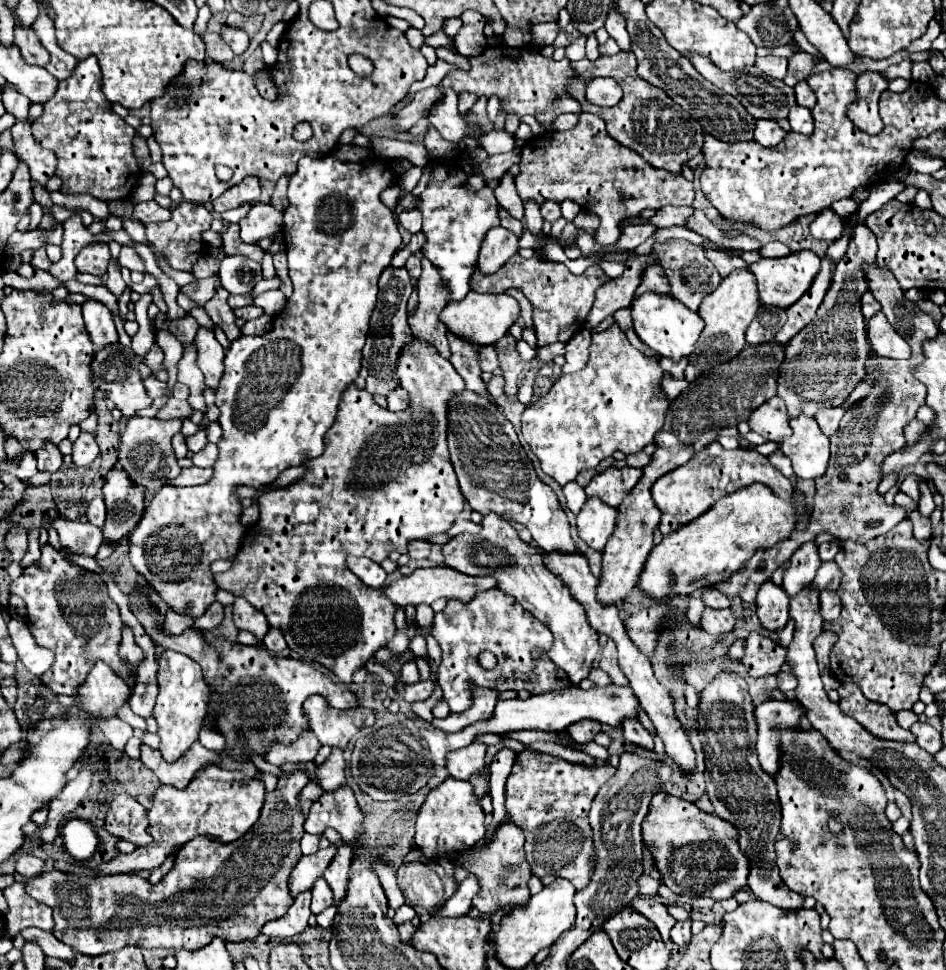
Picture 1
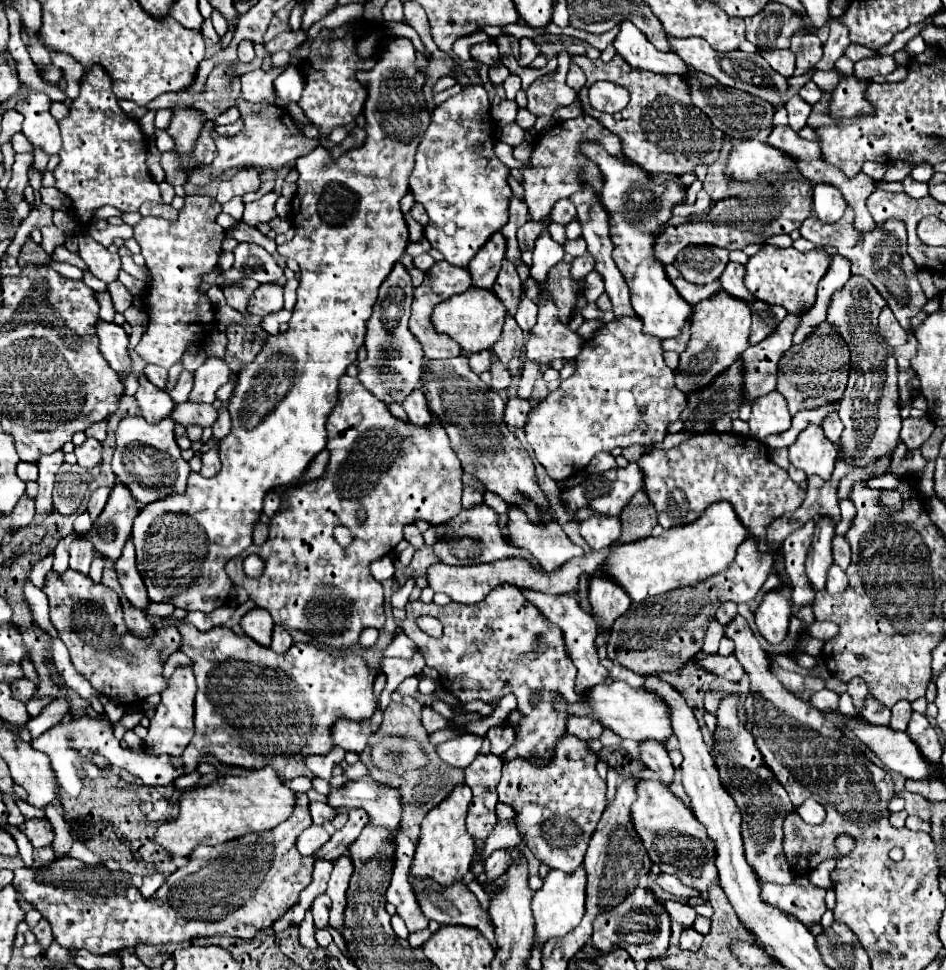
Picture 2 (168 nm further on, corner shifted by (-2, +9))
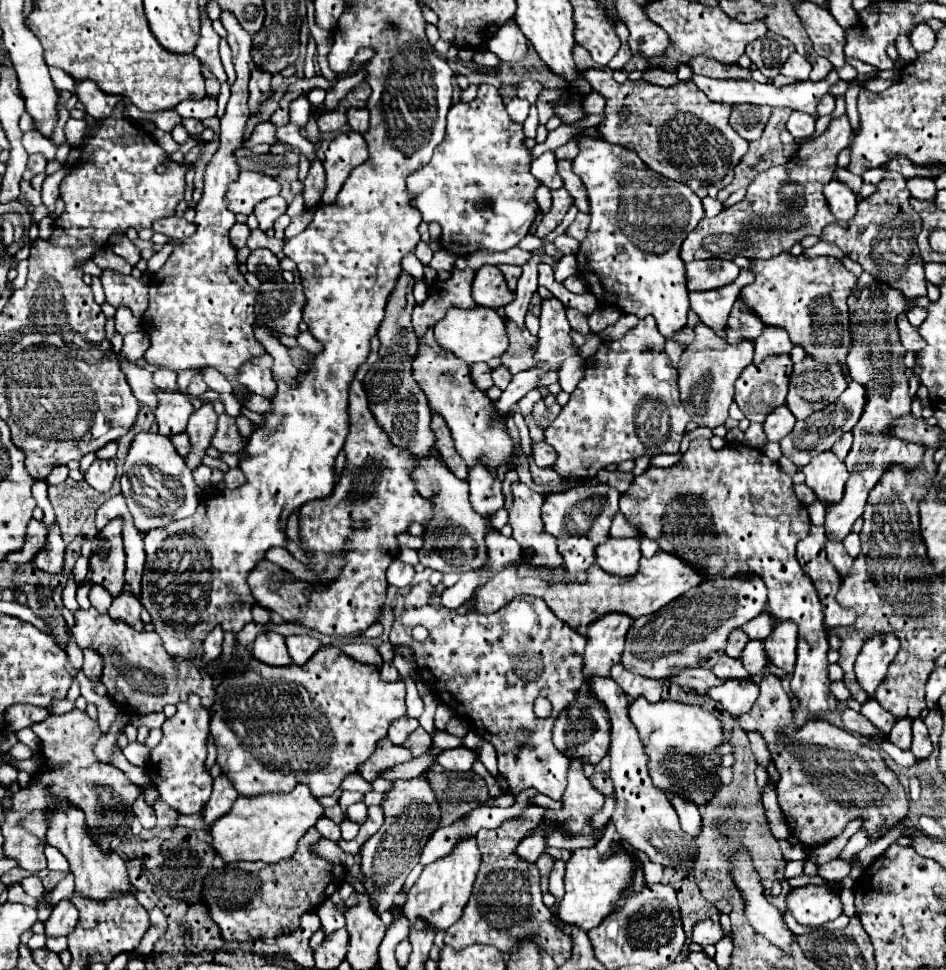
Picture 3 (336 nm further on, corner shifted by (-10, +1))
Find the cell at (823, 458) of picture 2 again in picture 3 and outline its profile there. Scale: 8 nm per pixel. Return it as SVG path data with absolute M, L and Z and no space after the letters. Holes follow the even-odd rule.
M823 451L815 455L815 459L811 459L809 465L801 467L801 471L807 477L805 483L815 491L819 501L827 503L841 501L849 471L833 451Z

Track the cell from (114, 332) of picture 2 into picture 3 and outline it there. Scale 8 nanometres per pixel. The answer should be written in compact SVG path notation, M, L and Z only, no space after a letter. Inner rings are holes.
M119 353L119 365L121 365L121 371L123 371L125 377L127 377L127 383L129 383L131 389L133 389L133 395L135 395L141 403L145 403L145 405L149 405L149 407L153 409L153 407L157 405L157 397L153 397L153 395L155 395L155 385L153 385L153 381L151 381L151 371L139 367L139 365L133 363L133 361L127 361L121 353Z

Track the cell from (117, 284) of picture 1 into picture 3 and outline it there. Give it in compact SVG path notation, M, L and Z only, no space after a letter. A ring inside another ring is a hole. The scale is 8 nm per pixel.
M119 307L117 315L115 315L115 327L121 335L127 335L131 331L139 331L141 329L141 319L135 317L127 307Z

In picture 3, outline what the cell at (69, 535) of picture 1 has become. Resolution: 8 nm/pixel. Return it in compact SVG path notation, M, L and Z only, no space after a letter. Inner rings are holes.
M85 581L85 583L81 583L79 587L77 587L77 603L79 603L79 607L81 609L89 609L89 591L91 591L91 587L93 587L93 581Z

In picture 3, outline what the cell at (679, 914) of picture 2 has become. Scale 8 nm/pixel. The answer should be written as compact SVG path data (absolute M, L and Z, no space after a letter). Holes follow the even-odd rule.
M705 919L705 921L697 921L693 925L693 935L691 935L691 941L701 945L701 947L707 947L707 945L715 945L719 939L723 937L723 931L721 931L721 925L719 923L713 923L711 919Z

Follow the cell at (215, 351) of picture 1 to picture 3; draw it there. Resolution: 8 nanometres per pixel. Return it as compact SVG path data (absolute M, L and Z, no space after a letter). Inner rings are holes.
M203 399L203 405L199 409L195 409L193 415L189 417L187 433L191 437L191 453L185 459L189 469L195 469L201 463L205 449L211 443L211 435L215 433L215 419L217 419L217 413L213 411L211 401L207 401L207 399Z

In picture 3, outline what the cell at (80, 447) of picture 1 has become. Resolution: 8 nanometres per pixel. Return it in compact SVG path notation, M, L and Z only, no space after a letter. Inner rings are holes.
M95 459L85 473L85 481L101 493L109 491L115 481L115 461L113 459Z

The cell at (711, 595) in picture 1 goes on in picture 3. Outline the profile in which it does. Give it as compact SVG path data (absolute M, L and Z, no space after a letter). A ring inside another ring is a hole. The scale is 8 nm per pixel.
M735 629L735 631L731 631L733 635L729 635L729 639L727 639L727 649L725 649L725 653L727 655L731 655L731 657L739 657L739 653L741 653L741 649L745 647L745 643L749 641L749 637L741 631L741 629Z

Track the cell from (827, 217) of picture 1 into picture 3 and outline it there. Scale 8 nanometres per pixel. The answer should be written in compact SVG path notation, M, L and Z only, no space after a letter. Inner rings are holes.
M835 179L825 187L825 199L837 221L849 221L857 211L857 195Z

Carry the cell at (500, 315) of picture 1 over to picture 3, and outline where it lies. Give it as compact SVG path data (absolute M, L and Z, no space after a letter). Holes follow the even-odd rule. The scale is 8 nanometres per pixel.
M473 307L473 309L449 309L445 317L435 325L435 339L443 349L453 351L459 359L473 365L477 361L489 361L493 357L501 357L509 347L507 337L507 319L499 315L499 311L489 307Z

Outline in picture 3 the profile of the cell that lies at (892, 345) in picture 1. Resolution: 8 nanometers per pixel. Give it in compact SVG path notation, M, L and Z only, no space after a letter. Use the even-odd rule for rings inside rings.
M905 313L899 315L899 319L897 319L897 327L899 327L901 343L903 343L903 347L905 347L907 351L915 351L915 353L917 353L917 351L921 351L921 349L925 347L923 337L917 335L917 329L907 321Z

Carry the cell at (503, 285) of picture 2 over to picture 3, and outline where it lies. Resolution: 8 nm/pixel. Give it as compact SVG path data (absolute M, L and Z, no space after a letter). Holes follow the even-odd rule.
M499 265L499 269L501 269L503 275L505 275L507 287L509 287L511 291L515 291L517 279L519 279L519 275L521 275L521 267L517 267L517 265Z

